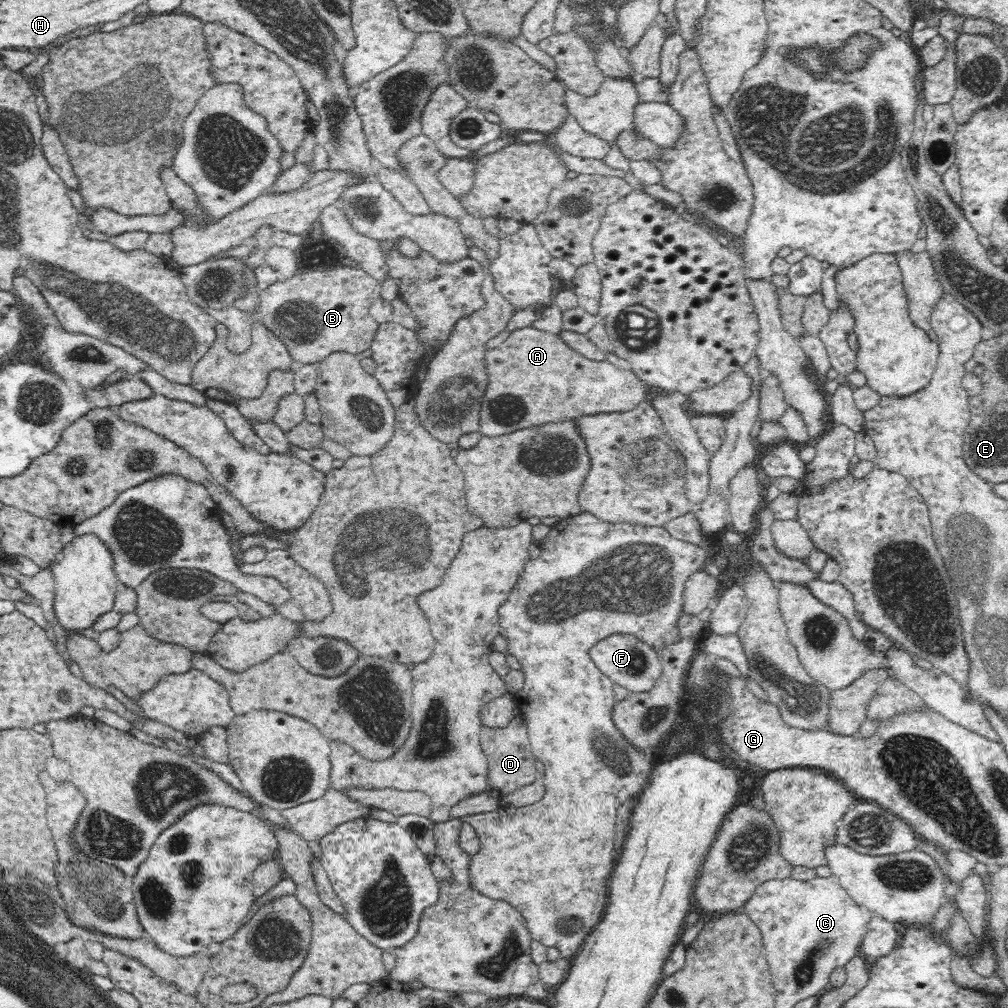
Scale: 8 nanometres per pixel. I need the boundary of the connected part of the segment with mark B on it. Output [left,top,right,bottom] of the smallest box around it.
[246,249,381,366]

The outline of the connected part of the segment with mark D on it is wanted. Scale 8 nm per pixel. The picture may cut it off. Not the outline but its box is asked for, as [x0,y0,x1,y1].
[479,717,540,801]

